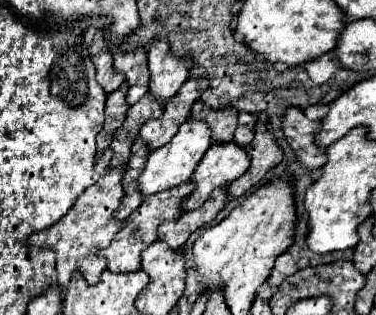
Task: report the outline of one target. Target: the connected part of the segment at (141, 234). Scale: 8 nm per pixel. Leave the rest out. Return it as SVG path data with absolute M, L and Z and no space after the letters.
M188 183L176 185L174 189L166 189L162 193L154 193L150 197L146 197L142 201L142 205L124 221L124 227L116 233L116 237L112 239L110 247L96 251L98 257L106 259L106 269L114 271L114 273L126 273L126 271L138 271L140 269L140 253L156 239L158 235L158 225L164 221L172 221L178 219L182 209L180 209L180 201L192 191L194 187Z

